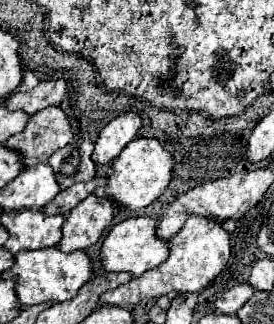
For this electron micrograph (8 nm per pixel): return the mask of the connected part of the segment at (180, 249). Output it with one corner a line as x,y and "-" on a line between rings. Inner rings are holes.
190,216
188,222
184,224
184,228
170,238
168,248
170,248
170,256
166,258
166,262
156,266
154,270
148,270
140,278
130,280
128,284
118,286
116,290
108,290
108,292
100,294
100,304
102,306
110,304
110,306
126,308
126,306
138,304
146,298
164,296
164,294
170,294
170,292
180,292
180,294
200,292
226,266
226,262
230,258
230,234
216,220

